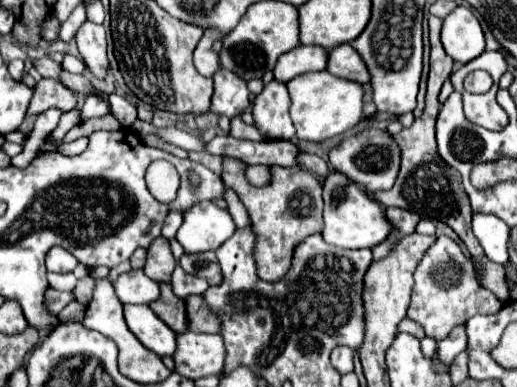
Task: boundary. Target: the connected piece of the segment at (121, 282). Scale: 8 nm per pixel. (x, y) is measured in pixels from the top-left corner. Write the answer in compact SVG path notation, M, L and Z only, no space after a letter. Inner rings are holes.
M142 269L138 271L128 271L118 277L114 283L116 295L122 303L152 303L160 297L160 287L156 281L146 277Z

